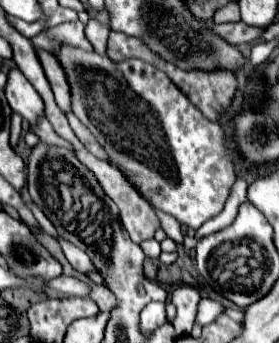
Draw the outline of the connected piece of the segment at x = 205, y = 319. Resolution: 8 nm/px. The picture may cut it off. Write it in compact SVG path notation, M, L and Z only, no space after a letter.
M200 299L194 323L200 325L200 327L204 327L206 323L212 323L212 321L222 313L222 309L224 309L224 305L218 303L218 301L212 301L212 299Z

